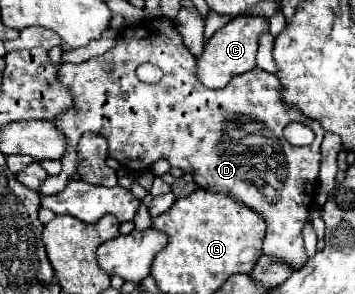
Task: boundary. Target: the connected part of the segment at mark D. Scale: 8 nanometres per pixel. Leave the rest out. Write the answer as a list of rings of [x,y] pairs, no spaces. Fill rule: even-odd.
[[[162,16],[162,18],[142,20],[142,22],[134,24],[134,26],[124,28],[124,30],[120,32],[120,36],[118,36],[116,46],[114,46],[112,50],[108,50],[104,56],[90,58],[90,60],[80,62],[80,64],[70,64],[70,62],[62,64],[62,66],[60,66],[60,80],[62,80],[62,84],[74,94],[74,106],[68,108],[64,114],[60,114],[60,116],[54,120],[56,126],[58,126],[58,128],[66,134],[66,138],[68,138],[68,150],[66,150],[66,154],[62,156],[62,172],[60,172],[58,176],[48,176],[48,178],[44,180],[44,184],[40,186],[40,194],[52,196],[52,194],[62,192],[62,190],[66,188],[70,176],[78,170],[78,140],[82,138],[84,132],[96,132],[96,134],[100,134],[100,136],[106,138],[106,142],[108,142],[108,156],[116,158],[122,166],[126,166],[126,168],[132,170],[132,172],[148,170],[156,160],[166,158],[166,160],[170,162],[170,166],[176,166],[176,168],[180,168],[180,170],[184,170],[184,172],[190,172],[190,174],[194,176],[194,182],[196,182],[200,188],[204,188],[204,190],[208,190],[208,192],[214,192],[214,194],[224,194],[224,196],[234,198],[234,200],[246,204],[248,208],[256,210],[256,212],[266,220],[266,226],[268,226],[268,232],[266,232],[266,236],[264,236],[264,246],[262,246],[264,254],[276,256],[278,260],[286,262],[286,264],[292,266],[294,270],[298,270],[298,268],[304,266],[306,256],[304,256],[302,228],[304,228],[304,224],[306,224],[306,220],[308,220],[310,208],[314,206],[316,180],[318,180],[318,172],[320,172],[320,144],[322,144],[322,138],[324,138],[324,128],[322,128],[322,124],[320,124],[318,120],[306,118],[298,108],[294,108],[294,104],[284,104],[284,100],[280,100],[282,86],[280,86],[280,80],[278,80],[274,74],[268,74],[268,72],[264,72],[264,70],[260,70],[260,68],[254,68],[254,70],[250,70],[250,72],[246,72],[246,74],[236,76],[226,88],[220,88],[220,90],[210,90],[210,88],[206,88],[206,86],[198,80],[198,76],[196,76],[196,58],[194,58],[194,56],[190,54],[190,50],[184,46],[184,42],[182,42],[182,38],[180,38],[180,34],[178,34],[174,22],[172,22],[170,18],[164,18],[164,16]],[[142,62],[152,62],[152,64],[162,66],[162,72],[164,72],[162,80],[156,82],[156,84],[140,82],[138,76],[136,76],[136,68],[138,68],[138,64],[142,64]],[[288,122],[306,122],[306,124],[316,132],[314,142],[312,142],[310,146],[292,146],[292,144],[288,144],[288,142],[284,140],[284,136],[282,136],[282,130],[284,130],[284,126],[286,126]]]

